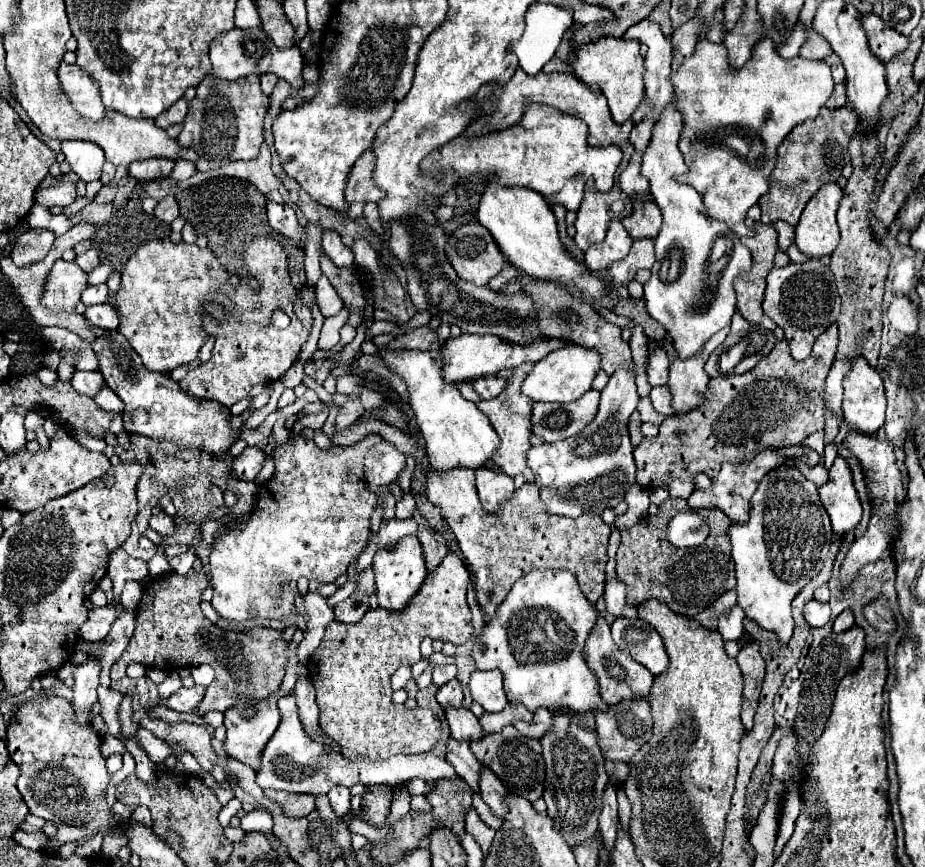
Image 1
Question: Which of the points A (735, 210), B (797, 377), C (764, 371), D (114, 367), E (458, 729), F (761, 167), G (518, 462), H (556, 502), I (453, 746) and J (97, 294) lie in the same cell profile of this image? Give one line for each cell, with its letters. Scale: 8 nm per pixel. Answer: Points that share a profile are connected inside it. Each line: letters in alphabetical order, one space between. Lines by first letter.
A F
B C
D
E
G
H
I
J

